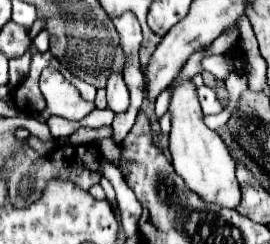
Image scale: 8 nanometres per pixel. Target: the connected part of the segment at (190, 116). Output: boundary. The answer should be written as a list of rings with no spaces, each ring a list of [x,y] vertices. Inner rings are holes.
[[[180,82],[174,88],[172,102],[172,132],[170,132],[170,154],[176,174],[188,184],[192,192],[212,204],[220,204],[224,208],[236,208],[240,204],[240,186],[236,180],[234,162],[222,142],[222,138],[210,130],[202,122],[202,110],[196,96],[196,86],[188,82]]]

